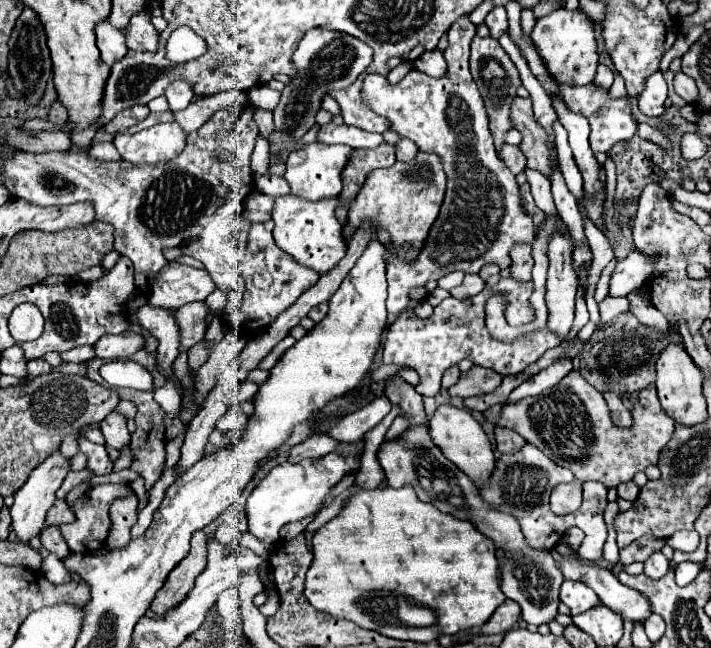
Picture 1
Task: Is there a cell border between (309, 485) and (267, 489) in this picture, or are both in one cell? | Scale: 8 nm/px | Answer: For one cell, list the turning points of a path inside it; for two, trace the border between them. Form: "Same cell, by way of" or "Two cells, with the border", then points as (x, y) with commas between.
Same cell, by way of (288, 485)

